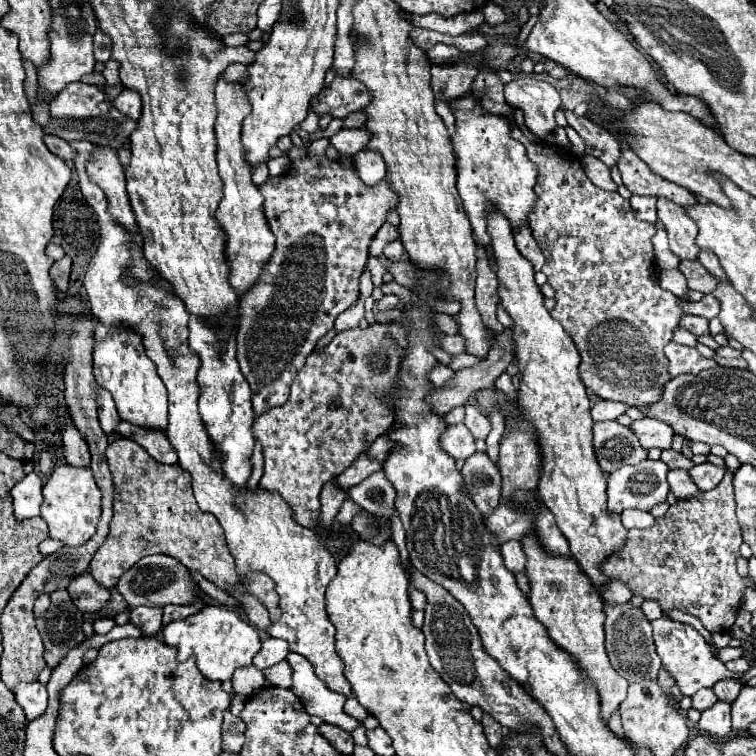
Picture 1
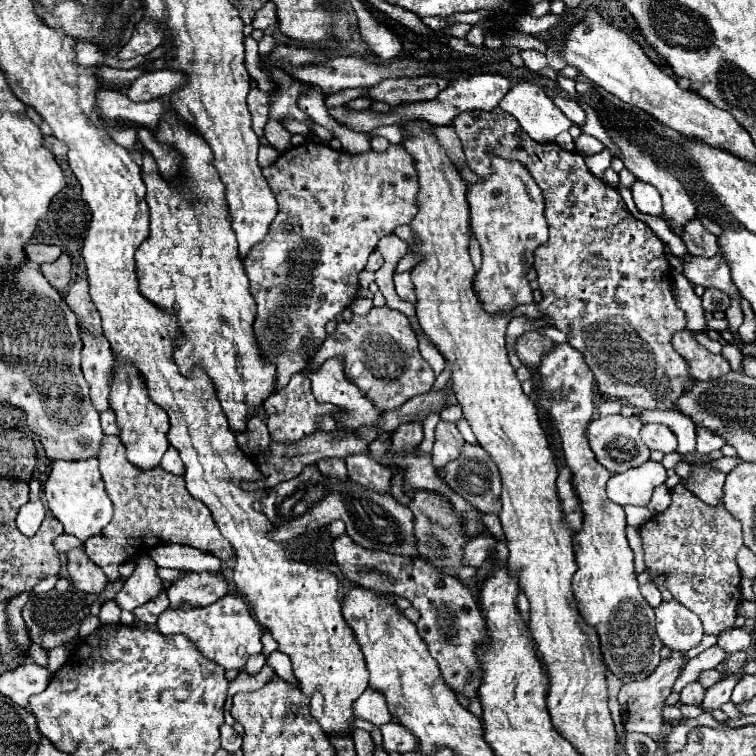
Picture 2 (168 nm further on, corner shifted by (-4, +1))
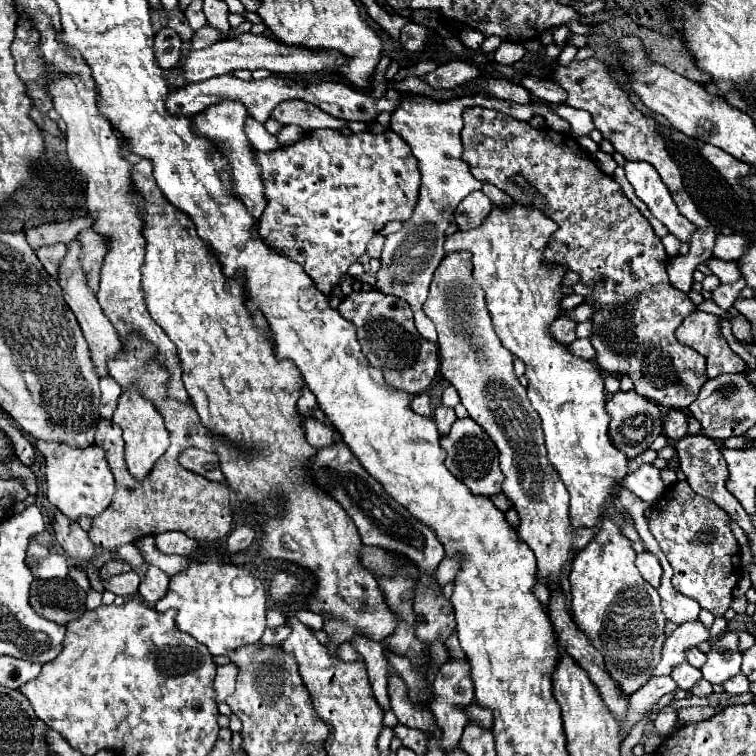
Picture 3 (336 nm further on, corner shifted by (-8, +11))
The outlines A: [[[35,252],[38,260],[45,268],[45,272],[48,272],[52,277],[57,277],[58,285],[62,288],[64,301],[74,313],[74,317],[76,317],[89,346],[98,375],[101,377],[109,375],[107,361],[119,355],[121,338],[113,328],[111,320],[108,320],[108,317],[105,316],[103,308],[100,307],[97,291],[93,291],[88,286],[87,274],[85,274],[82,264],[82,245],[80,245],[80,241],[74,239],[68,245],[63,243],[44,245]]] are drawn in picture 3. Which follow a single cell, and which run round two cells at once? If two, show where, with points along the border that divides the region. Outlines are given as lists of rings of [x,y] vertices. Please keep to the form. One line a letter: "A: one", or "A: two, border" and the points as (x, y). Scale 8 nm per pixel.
A: two, border (67, 245), (58, 264), (57, 276)

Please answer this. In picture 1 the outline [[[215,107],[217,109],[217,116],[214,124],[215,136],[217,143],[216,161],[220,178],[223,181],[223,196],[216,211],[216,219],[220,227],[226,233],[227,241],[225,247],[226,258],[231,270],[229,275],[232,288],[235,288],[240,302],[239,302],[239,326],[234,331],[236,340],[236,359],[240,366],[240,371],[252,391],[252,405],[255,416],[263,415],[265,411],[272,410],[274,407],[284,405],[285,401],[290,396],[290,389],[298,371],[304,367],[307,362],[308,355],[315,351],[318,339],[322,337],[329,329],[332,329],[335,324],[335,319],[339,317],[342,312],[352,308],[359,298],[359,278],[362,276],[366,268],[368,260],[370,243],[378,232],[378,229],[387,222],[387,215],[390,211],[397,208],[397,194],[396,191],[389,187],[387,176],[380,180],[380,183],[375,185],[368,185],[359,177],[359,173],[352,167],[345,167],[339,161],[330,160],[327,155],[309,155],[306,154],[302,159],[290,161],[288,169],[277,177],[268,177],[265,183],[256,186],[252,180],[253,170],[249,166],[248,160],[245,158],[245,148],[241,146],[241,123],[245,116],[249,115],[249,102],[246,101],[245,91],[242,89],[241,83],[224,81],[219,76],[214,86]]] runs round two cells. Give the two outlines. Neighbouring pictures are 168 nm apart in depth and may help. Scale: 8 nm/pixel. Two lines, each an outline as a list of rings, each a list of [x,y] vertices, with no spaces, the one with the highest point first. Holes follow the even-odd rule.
[[[219,76],[214,86],[214,95],[217,109],[214,124],[216,161],[223,181],[223,196],[215,214],[227,236],[225,254],[231,270],[230,283],[238,296],[243,296],[261,277],[262,268],[274,252],[276,238],[270,231],[264,214],[264,196],[260,193],[259,186],[253,183],[253,170],[245,158],[246,150],[241,146],[241,123],[245,116],[249,115],[250,110],[245,91],[241,83],[229,83]]]
[[[306,154],[302,159],[290,161],[288,169],[277,177],[268,177],[265,183],[259,186],[260,193],[264,196],[264,214],[268,220],[270,231],[275,235],[275,249],[272,252],[271,259],[268,259],[259,280],[257,280],[246,294],[239,296],[239,326],[234,331],[236,340],[236,359],[240,366],[240,371],[252,391],[252,405],[255,416],[263,415],[265,411],[272,410],[274,407],[284,405],[285,401],[290,396],[290,389],[298,371],[304,367],[307,362],[308,355],[315,351],[318,339],[322,337],[329,329],[332,329],[335,324],[335,319],[339,317],[342,312],[352,308],[359,298],[359,278],[362,276],[366,268],[368,260],[370,243],[378,232],[378,229],[387,222],[387,215],[390,211],[397,208],[397,194],[396,191],[389,187],[387,176],[380,180],[380,183],[375,185],[368,185],[359,177],[359,173],[352,167],[345,167],[339,161],[330,160],[327,155],[309,155]]]

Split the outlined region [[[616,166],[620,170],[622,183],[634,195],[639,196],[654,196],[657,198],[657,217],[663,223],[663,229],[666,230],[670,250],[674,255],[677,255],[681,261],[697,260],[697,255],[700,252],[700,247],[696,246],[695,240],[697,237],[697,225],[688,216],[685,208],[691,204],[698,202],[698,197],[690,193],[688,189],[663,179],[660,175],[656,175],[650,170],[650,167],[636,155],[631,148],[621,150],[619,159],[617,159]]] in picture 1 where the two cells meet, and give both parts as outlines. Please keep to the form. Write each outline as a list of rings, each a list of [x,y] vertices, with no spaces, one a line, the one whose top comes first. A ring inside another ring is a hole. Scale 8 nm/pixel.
[[[631,148],[621,150],[616,166],[622,175],[623,185],[634,195],[666,198],[684,208],[696,204],[699,200],[685,187],[667,181],[667,179],[653,173],[650,167]]]
[[[657,198],[657,217],[666,230],[670,250],[681,261],[697,260],[700,247],[696,246],[697,225],[680,207],[666,198]]]

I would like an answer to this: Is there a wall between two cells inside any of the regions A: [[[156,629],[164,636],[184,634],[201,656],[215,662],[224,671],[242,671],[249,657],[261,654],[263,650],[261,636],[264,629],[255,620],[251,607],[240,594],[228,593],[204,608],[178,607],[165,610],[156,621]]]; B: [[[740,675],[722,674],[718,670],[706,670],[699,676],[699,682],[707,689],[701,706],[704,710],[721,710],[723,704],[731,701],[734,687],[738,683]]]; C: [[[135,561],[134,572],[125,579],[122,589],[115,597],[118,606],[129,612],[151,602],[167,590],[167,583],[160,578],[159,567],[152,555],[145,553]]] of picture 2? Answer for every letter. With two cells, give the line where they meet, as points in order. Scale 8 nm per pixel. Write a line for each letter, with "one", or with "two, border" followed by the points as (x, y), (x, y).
A: one
B: two, border (726, 674), (720, 681), (707, 689)
C: one

